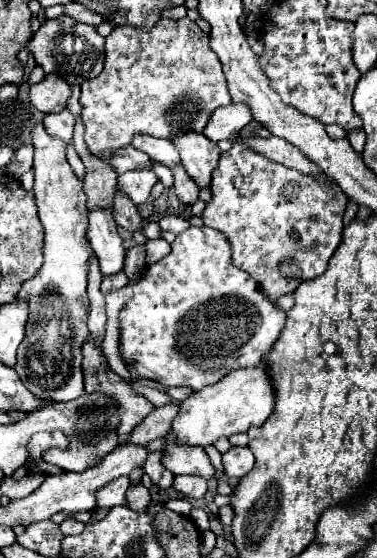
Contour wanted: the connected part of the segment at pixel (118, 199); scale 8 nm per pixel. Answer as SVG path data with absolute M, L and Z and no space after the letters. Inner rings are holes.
M115 192L115 204L113 204L113 218L117 222L117 226L123 226L129 232L135 232L141 226L141 216L135 208L135 204L131 204L131 200L127 200L123 196L123 192Z

